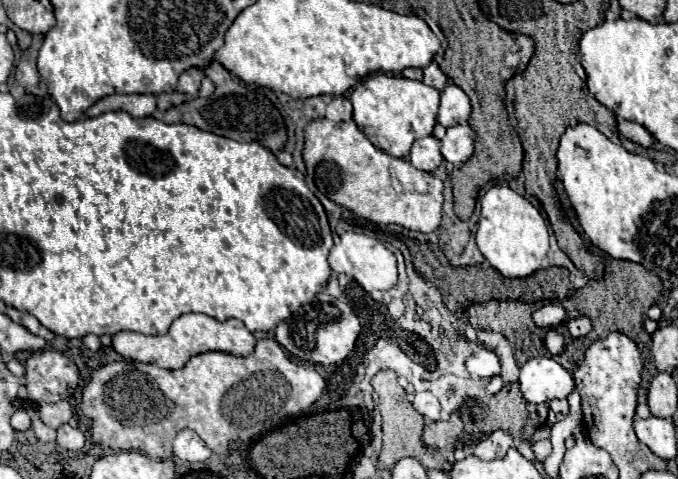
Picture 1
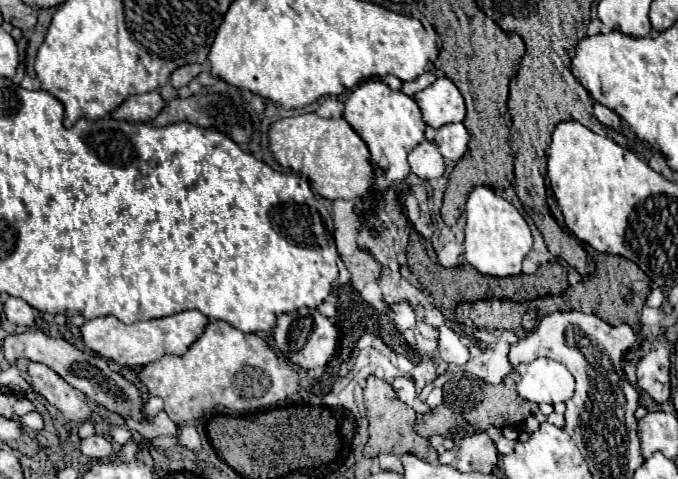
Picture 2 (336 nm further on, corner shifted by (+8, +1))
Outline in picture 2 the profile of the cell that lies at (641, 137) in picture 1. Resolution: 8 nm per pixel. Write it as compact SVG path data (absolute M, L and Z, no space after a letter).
M594 104L594 116L604 124L604 126L608 126L608 128L614 128L614 130L620 130L620 126L622 126L622 120L620 120L620 116L616 114L616 112L612 112L610 108L606 108L606 106L602 106L602 104Z

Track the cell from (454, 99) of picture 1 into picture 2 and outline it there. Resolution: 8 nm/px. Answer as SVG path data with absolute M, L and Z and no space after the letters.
M440 76L432 86L414 94L414 100L422 110L424 122L432 128L464 120L464 98L446 76Z

